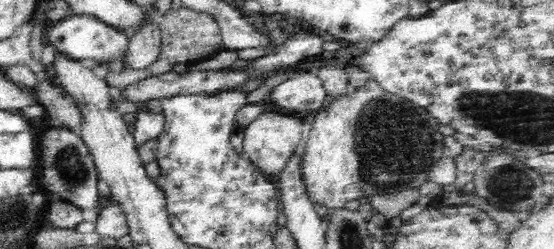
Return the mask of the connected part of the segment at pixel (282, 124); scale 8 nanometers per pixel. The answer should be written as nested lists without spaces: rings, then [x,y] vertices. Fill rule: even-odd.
[[[281,110],[263,111],[249,125],[245,126],[243,155],[255,165],[261,173],[279,173],[287,163],[291,154],[296,150],[302,137],[302,120],[289,116]]]

